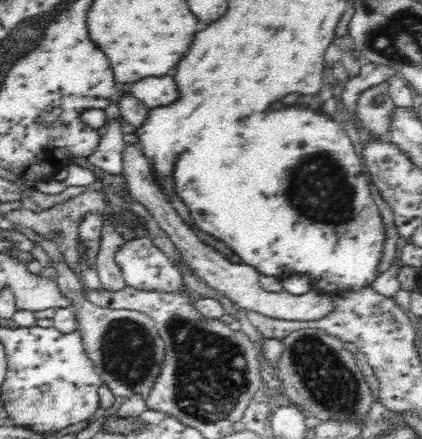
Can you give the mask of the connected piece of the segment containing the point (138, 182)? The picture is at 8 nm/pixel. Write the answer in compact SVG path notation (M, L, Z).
M133 144L128 145L124 152L124 174L126 174L127 185L132 196L143 204L149 212L156 218L159 227L166 232L172 240L176 250L182 255L184 261L193 268L208 286L220 291L222 295L230 298L236 306L240 306L248 311L255 311L267 317L279 318L291 321L316 321L328 318L339 312L339 303L335 294L323 293L312 289L307 294L294 295L288 292L268 292L262 289L259 284L261 276L255 268L247 265L236 265L220 256L215 250L206 246L193 230L188 228L176 210L170 205L164 190L158 184L150 157L142 148Z

